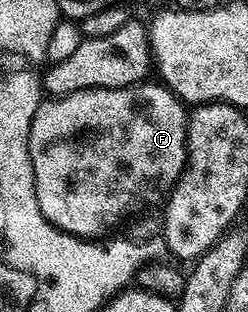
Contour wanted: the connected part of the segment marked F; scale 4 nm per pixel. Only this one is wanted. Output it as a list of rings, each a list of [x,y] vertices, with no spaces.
[[[148,82],[109,91],[95,87],[41,102],[30,125],[28,152],[34,169],[38,209],[61,231],[89,241],[99,240],[104,237],[100,235],[114,230],[123,219],[131,220],[147,212],[144,211],[147,207],[163,204],[166,193],[179,181],[188,161],[189,112],[167,87],[155,87]]]

